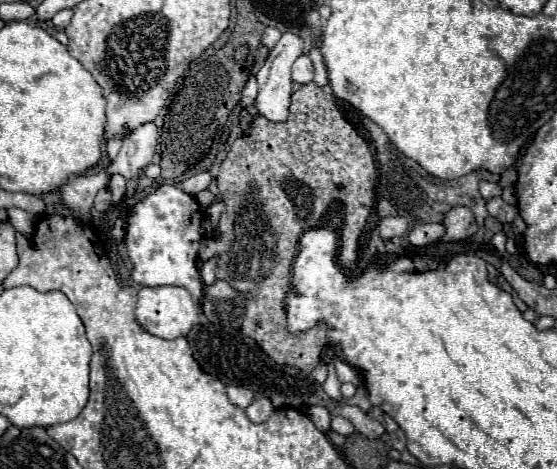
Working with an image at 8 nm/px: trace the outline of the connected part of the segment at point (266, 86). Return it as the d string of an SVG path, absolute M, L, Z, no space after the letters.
M283 33L269 51L263 67L257 71L257 111L269 121L287 119L287 103L291 101L291 65L303 55L303 39L295 33Z

